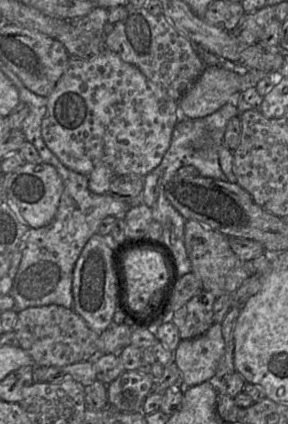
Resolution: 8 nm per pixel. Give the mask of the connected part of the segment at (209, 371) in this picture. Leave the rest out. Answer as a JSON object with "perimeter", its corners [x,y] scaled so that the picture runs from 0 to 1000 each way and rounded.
{"perimeter":[[[743,762],[705,790],[632,802],[604,828],[604,854],[625,873],[639,913],[691,908],[743,892],[781,830],[764,762]]]}

